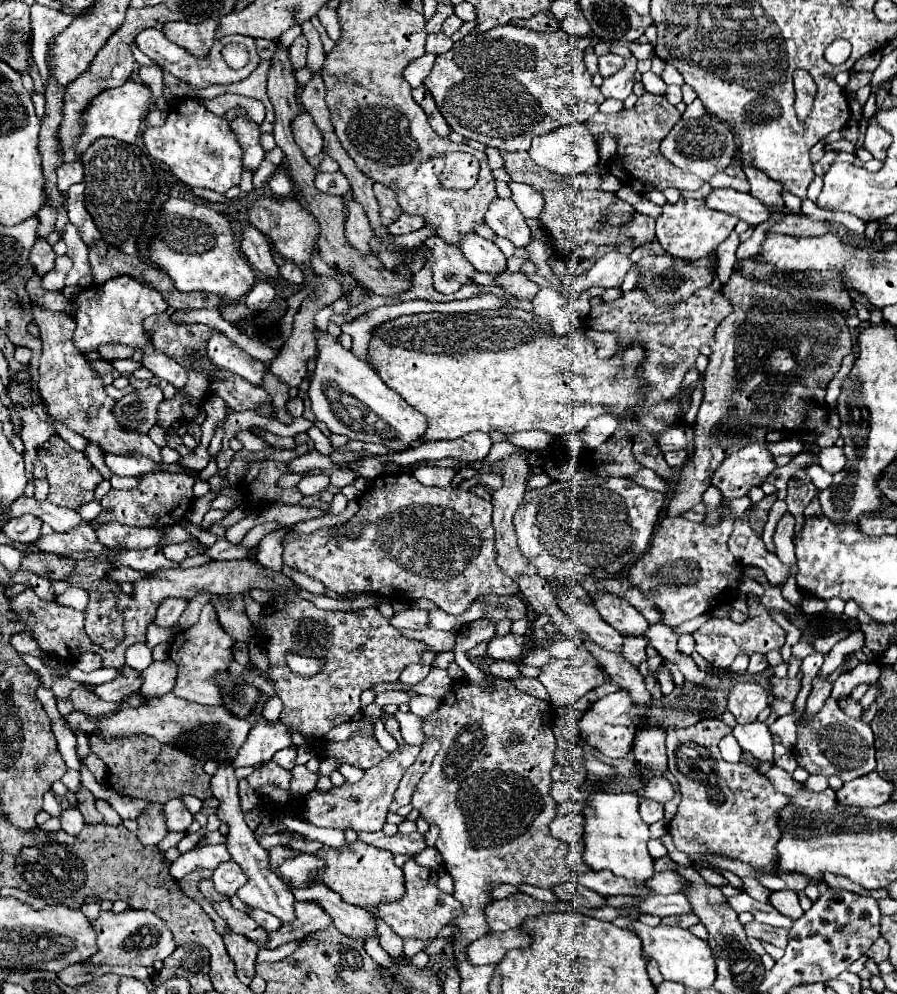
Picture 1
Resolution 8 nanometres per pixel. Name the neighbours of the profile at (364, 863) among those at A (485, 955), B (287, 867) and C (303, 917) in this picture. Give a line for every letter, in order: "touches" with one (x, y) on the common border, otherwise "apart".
A: apart
B: touches (324, 865)
C: apart

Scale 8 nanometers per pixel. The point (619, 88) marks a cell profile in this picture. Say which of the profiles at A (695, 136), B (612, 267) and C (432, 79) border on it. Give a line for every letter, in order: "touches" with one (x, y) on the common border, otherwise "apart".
A: apart
B: apart
C: touches (601, 93)

